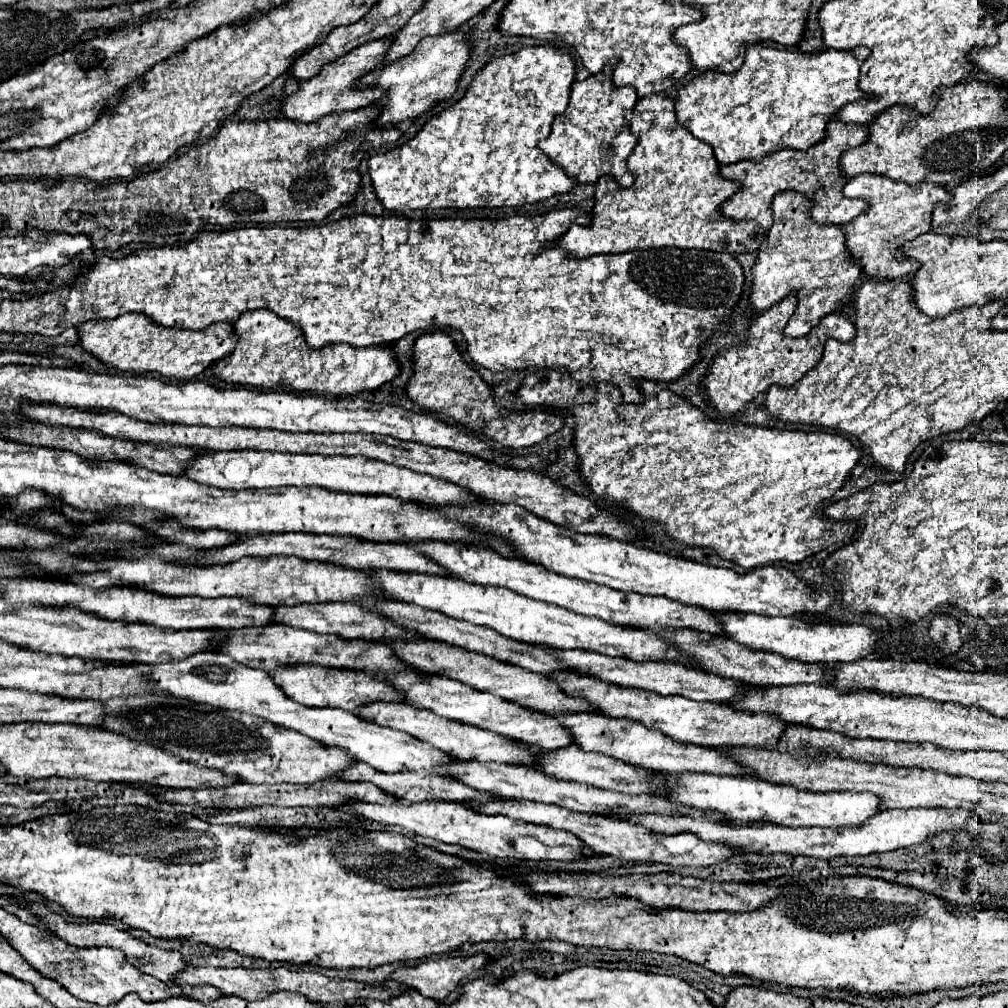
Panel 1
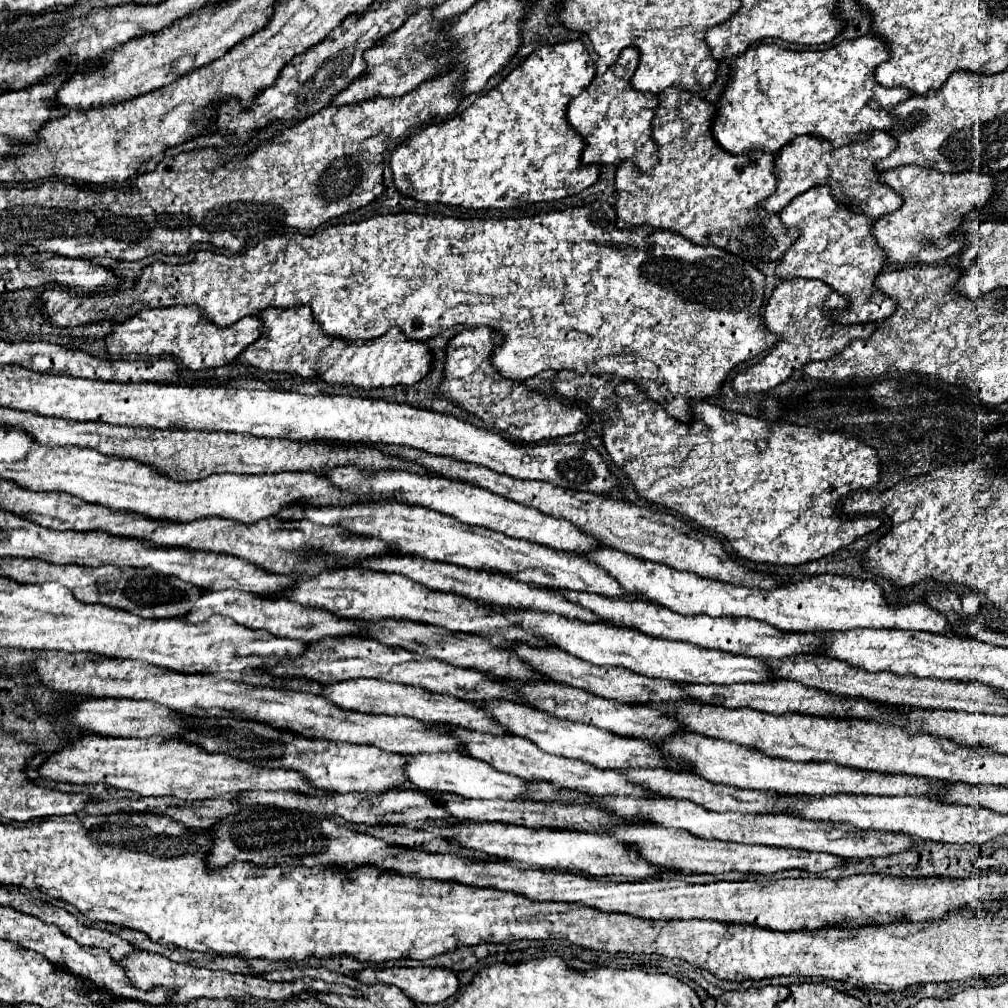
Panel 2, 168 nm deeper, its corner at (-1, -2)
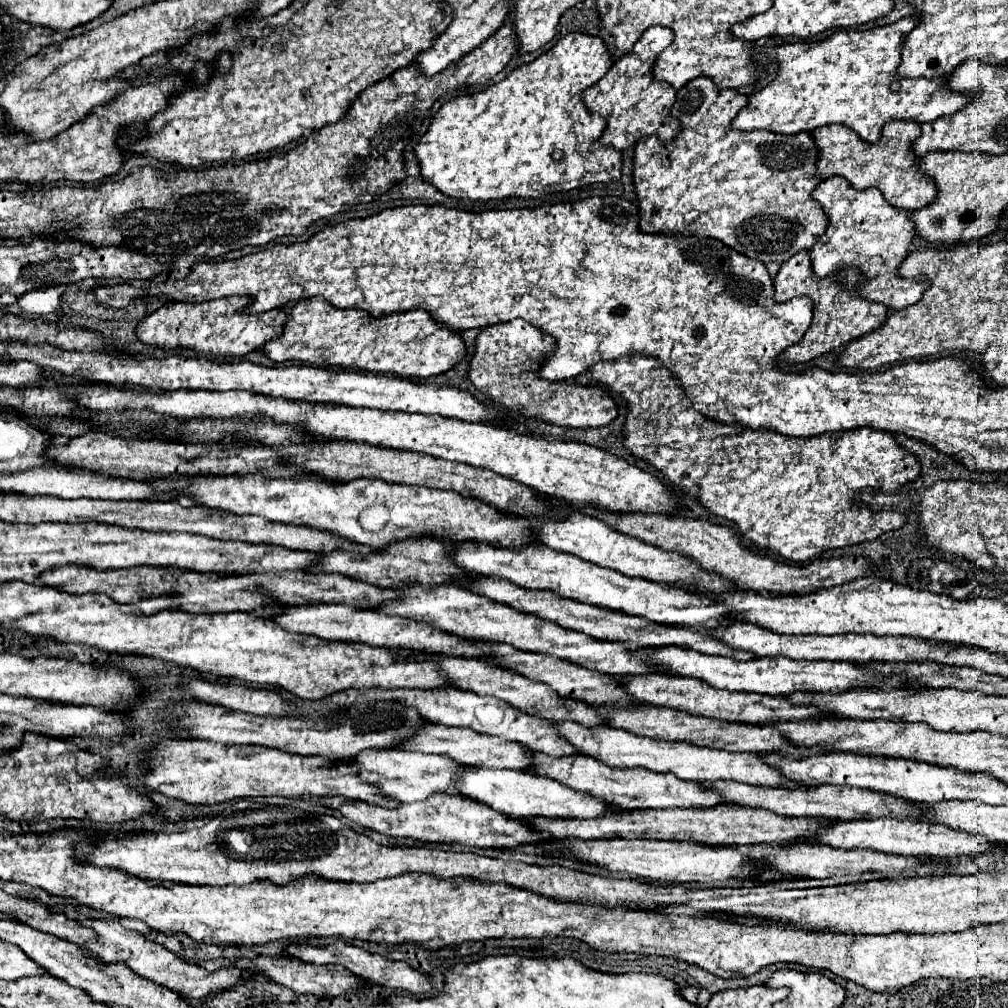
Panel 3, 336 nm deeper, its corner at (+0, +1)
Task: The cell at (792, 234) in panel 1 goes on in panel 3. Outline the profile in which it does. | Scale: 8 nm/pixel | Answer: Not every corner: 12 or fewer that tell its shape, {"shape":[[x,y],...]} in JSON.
{"shape":[[842,177],[812,199],[828,217],[818,277],[858,267],[854,287],[892,311],[928,285],[898,277],[914,223],[878,189]]}

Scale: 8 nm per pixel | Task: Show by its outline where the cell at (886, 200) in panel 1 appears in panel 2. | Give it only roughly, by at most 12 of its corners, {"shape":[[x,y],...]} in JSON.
{"shape":[[899,166],[905,200],[873,224],[887,262],[937,264],[963,248],[963,216],[997,186],[979,170]]}

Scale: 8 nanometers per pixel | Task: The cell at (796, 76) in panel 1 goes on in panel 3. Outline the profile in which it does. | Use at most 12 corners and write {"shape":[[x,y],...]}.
{"shape":[[916,19],[766,47],[738,131],[952,115],[944,79],[898,79]]}

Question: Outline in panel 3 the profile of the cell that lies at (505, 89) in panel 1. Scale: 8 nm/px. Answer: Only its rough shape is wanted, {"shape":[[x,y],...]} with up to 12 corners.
{"shape":[[562,37],[434,113],[414,147],[448,197],[620,179],[582,91],[602,39]]}

